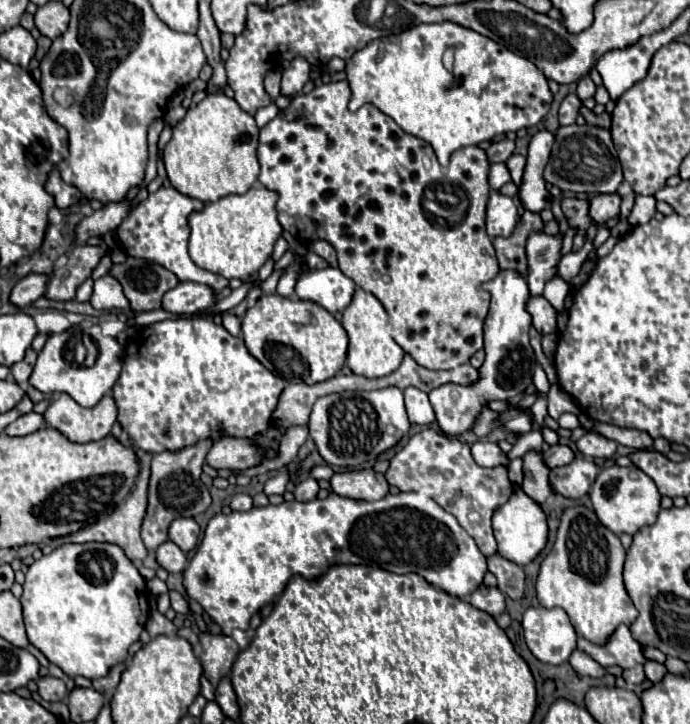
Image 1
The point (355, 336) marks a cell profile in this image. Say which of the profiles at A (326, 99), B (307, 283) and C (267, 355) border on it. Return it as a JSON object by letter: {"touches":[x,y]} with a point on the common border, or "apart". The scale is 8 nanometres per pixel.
{"A":{"touches":[387,313]},"B":{"touches":[350,299]},"C":{"touches":[348,340]}}

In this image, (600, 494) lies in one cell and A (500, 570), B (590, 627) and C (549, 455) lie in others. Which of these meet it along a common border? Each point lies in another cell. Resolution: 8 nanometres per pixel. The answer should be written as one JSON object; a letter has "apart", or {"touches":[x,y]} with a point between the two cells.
{"A":"apart","B":{"touches":[604,523]},"C":"apart"}

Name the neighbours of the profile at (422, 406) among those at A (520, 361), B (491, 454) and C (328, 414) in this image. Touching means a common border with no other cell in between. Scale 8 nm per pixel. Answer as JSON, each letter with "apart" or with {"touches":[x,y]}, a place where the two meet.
{"A":{"touches":[431,405]},"B":"apart","C":{"touches":[405,407]}}

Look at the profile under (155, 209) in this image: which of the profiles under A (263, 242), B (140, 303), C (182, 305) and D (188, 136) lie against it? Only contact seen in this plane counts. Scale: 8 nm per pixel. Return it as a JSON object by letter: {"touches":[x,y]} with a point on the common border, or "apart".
{"A":{"touches":[190,255]},"B":{"touches":[157,265]},"C":{"touches":[199,282]},"D":{"touches":[186,195]}}

